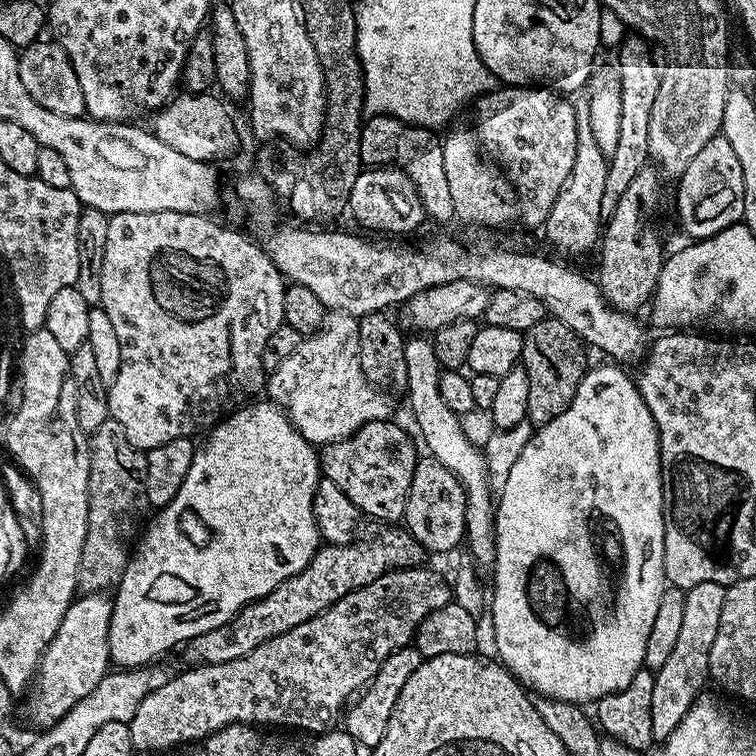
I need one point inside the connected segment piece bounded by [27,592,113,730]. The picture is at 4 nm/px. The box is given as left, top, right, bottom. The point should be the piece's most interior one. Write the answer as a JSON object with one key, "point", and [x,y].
{"point":[76,659]}

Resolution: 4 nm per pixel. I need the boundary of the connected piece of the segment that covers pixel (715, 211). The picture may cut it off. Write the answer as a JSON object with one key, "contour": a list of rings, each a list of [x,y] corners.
{"contour":[[[717,134],[694,154],[694,162],[678,178],[676,188],[676,212],[684,232],[693,241],[705,240],[708,236],[726,230],[731,224],[742,220],[742,182],[738,157],[726,138]]]}

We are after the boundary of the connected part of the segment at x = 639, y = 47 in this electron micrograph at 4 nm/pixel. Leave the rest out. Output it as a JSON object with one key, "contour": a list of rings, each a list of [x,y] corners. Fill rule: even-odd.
{"contour":[[[626,35],[618,45],[618,52],[620,52],[620,84],[618,83],[618,91],[622,102],[622,119],[618,126],[618,147],[614,149],[614,154],[608,157],[606,187],[602,190],[602,214],[600,218],[604,222],[614,214],[614,206],[618,206],[618,198],[622,198],[622,193],[630,187],[630,181],[638,175],[638,170],[642,170],[649,163],[650,113],[654,111],[654,98],[658,94],[658,86],[662,75],[661,69],[652,61],[652,49],[649,41],[643,35]]]}

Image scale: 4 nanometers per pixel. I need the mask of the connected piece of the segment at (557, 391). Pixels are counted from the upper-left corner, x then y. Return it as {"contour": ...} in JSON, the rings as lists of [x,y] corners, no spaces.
{"contour":[[[545,318],[542,322],[530,326],[530,330],[523,333],[523,338],[520,359],[526,370],[526,378],[530,378],[530,402],[526,418],[533,426],[549,424],[571,406],[574,394],[589,367],[589,353],[580,336],[574,334],[570,326],[555,318]]]}

